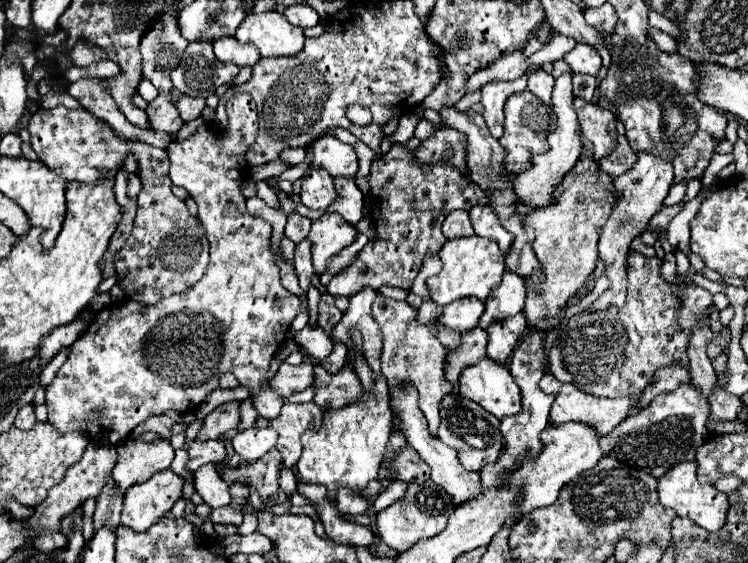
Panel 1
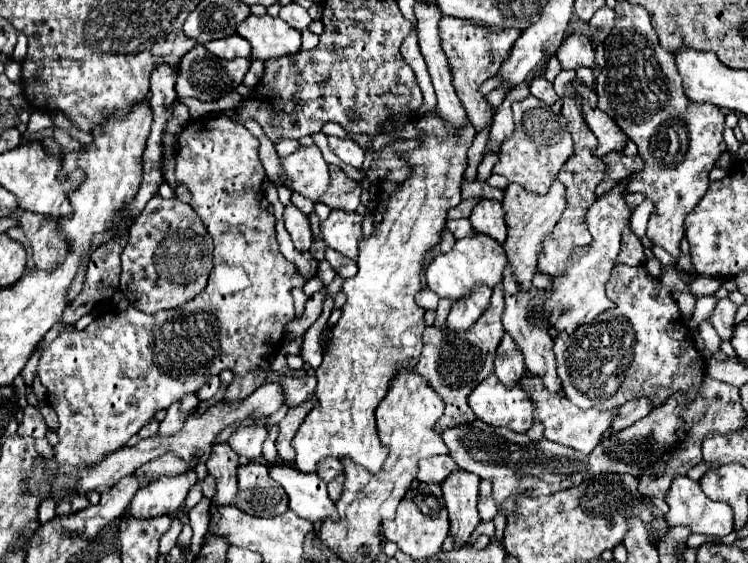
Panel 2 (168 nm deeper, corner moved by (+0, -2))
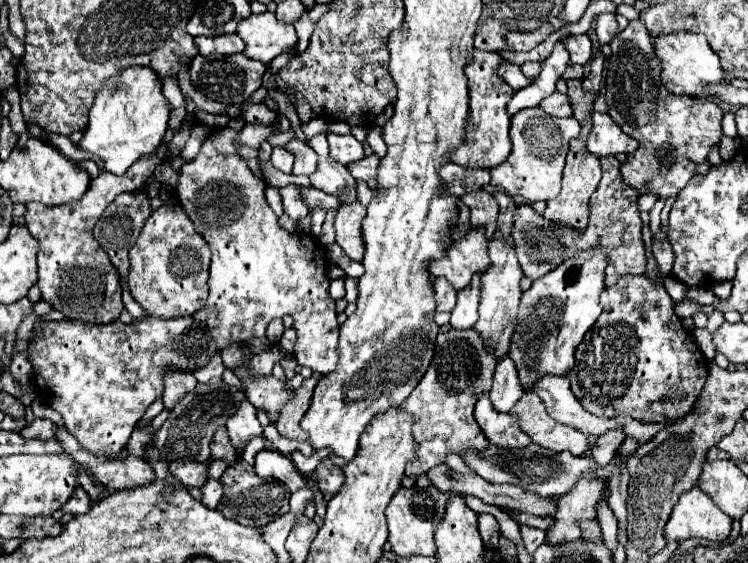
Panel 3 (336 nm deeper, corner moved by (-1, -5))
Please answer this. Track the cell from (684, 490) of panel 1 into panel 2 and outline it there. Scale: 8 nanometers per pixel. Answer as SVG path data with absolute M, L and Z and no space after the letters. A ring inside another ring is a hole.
M678 476L672 482L672 488L668 492L666 498L670 510L666 514L666 522L670 526L688 526L690 532L698 532L698 534L710 534L710 536L726 536L732 532L732 510L730 506L726 506L724 502L716 502L710 500L700 484L696 480L690 480L688 476Z

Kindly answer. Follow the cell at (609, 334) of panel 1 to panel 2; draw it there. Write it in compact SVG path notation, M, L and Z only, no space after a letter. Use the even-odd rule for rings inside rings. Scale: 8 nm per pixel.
M620 264L620 266L616 266L616 268L612 270L612 276L610 276L610 280L608 280L608 284L606 284L606 296L616 304L612 310L600 314L594 322L590 322L590 324L586 324L586 326L580 326L572 336L568 336L566 332L560 332L560 334L554 338L554 354L556 354L556 364L558 364L558 376L560 376L560 380L562 380L566 398L568 398L570 402L574 402L574 404L576 404L578 408L582 408L582 410L588 410L588 408L596 408L596 410L616 410L616 406L622 406L622 404L626 404L626 402L630 402L630 400L634 400L634 398L648 398L648 400L652 402L652 406L656 408L656 406L666 404L676 392L686 394L686 396L688 396L686 400L690 402L690 400L698 394L698 386L700 386L702 378L706 376L706 372L704 372L706 362L704 362L704 356L696 350L694 340L688 340L688 338L690 338L690 330L688 330L688 326L686 326L684 322L680 322L680 310L678 310L676 302L672 300L670 292L668 292L664 286L660 286L660 282L652 280L652 278L644 272L644 266L630 268L630 266L622 266L622 264Z

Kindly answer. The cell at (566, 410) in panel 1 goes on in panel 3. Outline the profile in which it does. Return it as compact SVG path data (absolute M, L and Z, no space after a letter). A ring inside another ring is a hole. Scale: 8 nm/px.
M525 391L511 411L519 415L521 429L541 447L547 447L557 453L559 451L571 451L573 455L587 453L589 437L585 433L579 433L579 429L561 425L553 417L549 417L543 401L535 393Z

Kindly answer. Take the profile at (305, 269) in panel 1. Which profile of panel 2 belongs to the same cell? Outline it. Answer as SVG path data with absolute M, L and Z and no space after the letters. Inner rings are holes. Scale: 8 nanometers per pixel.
M292 202L284 208L284 224L292 236L292 242L298 252L308 252L312 244L312 232L308 226L308 216L302 214Z

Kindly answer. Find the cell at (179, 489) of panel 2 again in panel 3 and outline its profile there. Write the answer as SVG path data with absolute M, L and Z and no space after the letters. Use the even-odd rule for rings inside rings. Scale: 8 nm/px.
M171 463L169 471L183 487L201 487L207 481L207 463Z

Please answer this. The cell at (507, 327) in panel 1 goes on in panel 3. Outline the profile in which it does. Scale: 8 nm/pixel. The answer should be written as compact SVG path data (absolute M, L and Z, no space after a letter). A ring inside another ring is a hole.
M503 355L497 363L497 371L493 375L491 387L491 403L497 411L511 411L513 405L521 399L523 387L519 385L519 375L515 363L509 355Z

